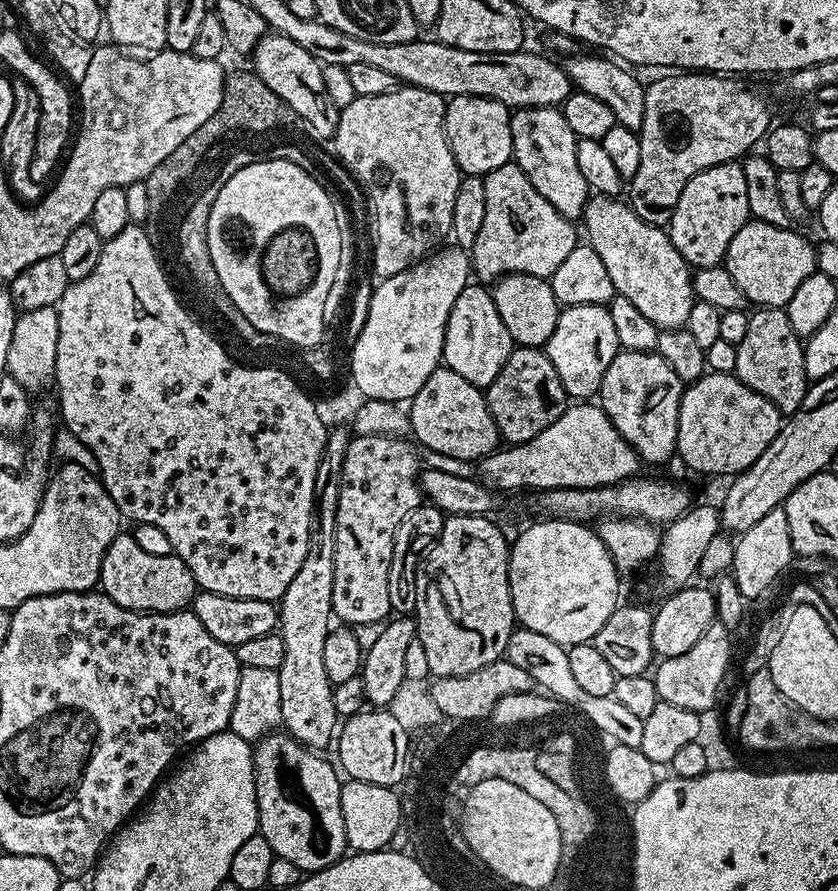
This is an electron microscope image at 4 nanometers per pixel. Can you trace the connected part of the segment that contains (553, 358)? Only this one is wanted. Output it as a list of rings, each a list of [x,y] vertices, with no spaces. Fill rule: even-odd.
[[[569,304],[561,311],[558,326],[554,326],[554,334],[550,334],[543,349],[550,362],[554,362],[554,370],[558,370],[568,397],[584,402],[599,393],[602,378],[606,378],[606,370],[610,370],[610,362],[614,362],[621,346],[605,305]]]

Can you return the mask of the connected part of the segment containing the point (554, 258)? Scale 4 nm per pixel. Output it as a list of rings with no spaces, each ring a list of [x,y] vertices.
[[[514,162],[498,166],[498,170],[484,177],[486,186],[486,215],[482,218],[482,230],[470,250],[471,271],[480,282],[495,282],[512,272],[550,278],[570,250],[578,247],[576,227],[568,220],[522,174]]]

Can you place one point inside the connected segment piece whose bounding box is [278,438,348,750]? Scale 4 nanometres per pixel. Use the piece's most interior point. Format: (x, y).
(308, 715)

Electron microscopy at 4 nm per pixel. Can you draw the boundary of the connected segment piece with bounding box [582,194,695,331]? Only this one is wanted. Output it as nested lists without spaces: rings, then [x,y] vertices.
[[[595,194],[589,197],[584,208],[583,224],[588,234],[587,243],[605,263],[617,295],[630,299],[661,331],[687,325],[695,300],[692,270],[663,227],[643,222],[625,201]]]

